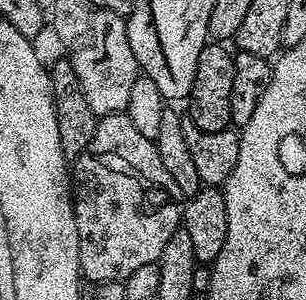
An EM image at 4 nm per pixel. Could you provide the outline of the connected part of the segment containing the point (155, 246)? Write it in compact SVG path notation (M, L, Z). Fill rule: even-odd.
M118 114L115 116L103 116L98 119L95 138L91 138L91 142L87 142L87 150L83 150L83 154L79 154L76 160L72 161L71 176L79 176L79 180L81 180L81 188L83 188L83 190L79 190L79 202L73 202L73 213L75 214L75 226L79 230L79 262L81 263L81 275L86 281L93 280L92 282L96 282L97 284L106 284L109 280L119 280L123 282L131 274L135 274L135 270L139 270L139 266L156 264L157 261L160 260L161 255L163 254L163 246L167 246L167 241L170 240L171 234L175 234L182 227L185 205L183 203L183 197L179 190L179 186L175 186L175 181L172 180L171 174L167 174L167 169L163 167L163 161L159 159L159 150L157 149L156 143L152 140L148 140L147 138L143 138L143 134L139 134L139 130L135 130L135 126L131 126L128 115ZM105 152L121 154L127 162L131 162L135 168L139 168L139 172L155 172L155 176L151 176L151 178L155 178L155 182L161 182L161 184L167 184L167 186L169 186L169 218L163 218L163 220L155 220L155 218L153 218L151 222L147 222L147 230L145 230L145 222L137 222L137 214L133 214L133 210L129 210L129 208L121 208L121 206L111 206L109 196L89 196L91 192L87 190L87 186L93 186L93 188L97 186L97 190L99 190L99 192L101 192L101 190L105 190L105 184L103 184L105 174L103 174L103 172L95 172L95 170L99 170L99 168L97 168L97 154L105 154Z

